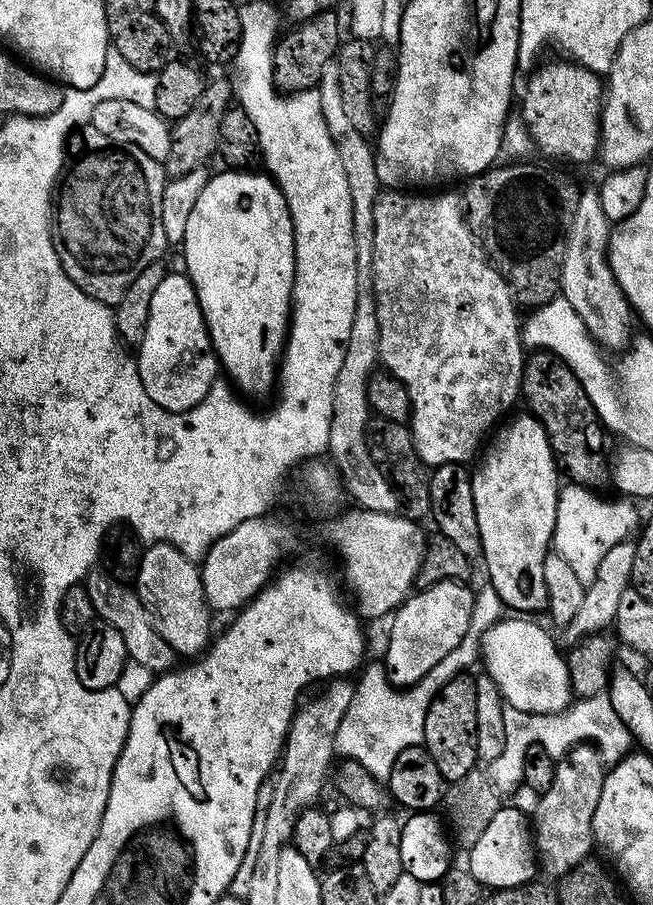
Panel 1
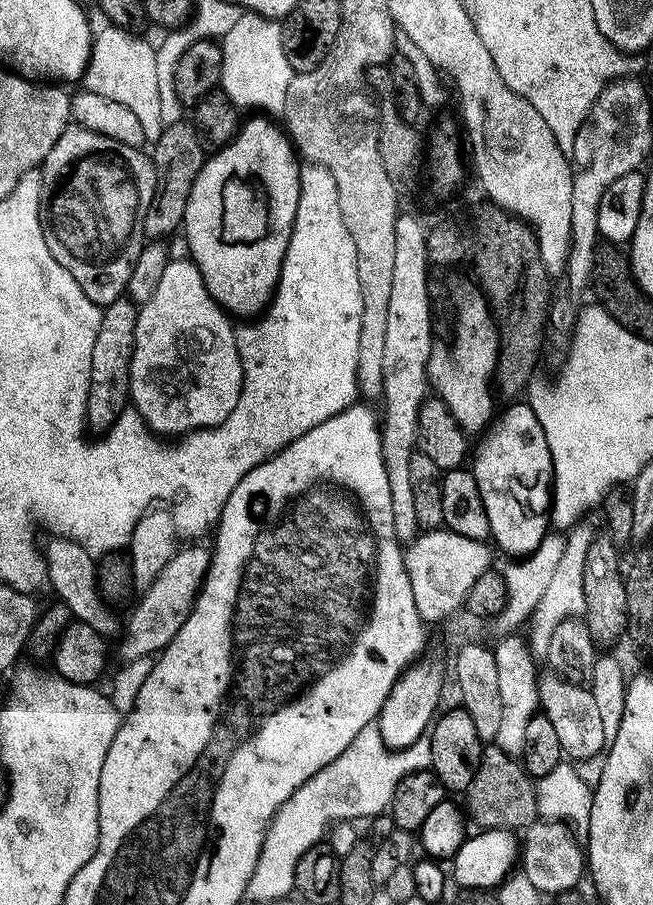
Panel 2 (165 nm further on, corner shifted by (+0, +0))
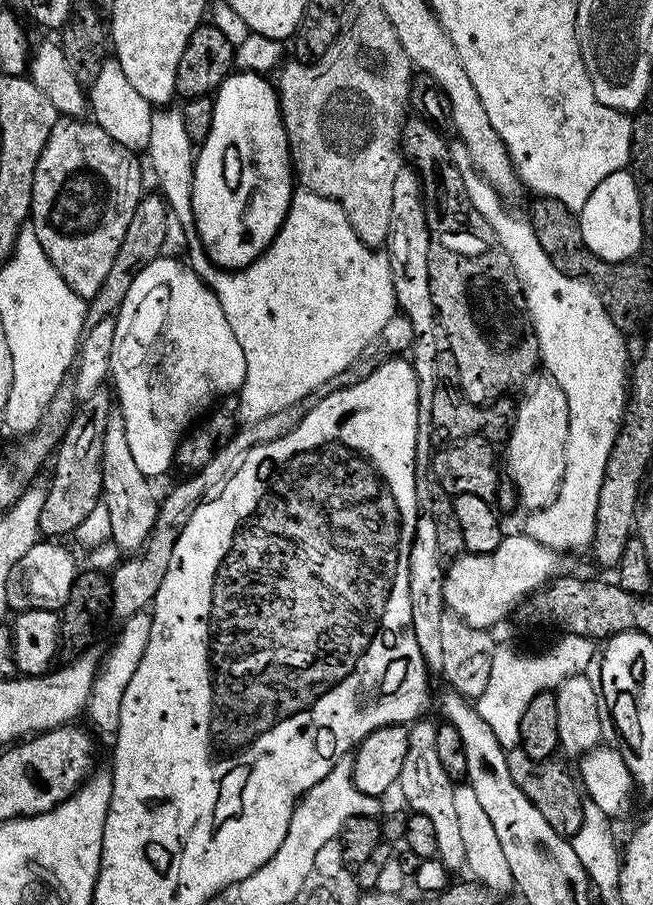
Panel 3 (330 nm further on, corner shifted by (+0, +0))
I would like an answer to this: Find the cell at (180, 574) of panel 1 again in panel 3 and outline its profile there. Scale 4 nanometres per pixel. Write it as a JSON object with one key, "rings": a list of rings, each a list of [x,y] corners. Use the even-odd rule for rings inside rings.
{"rings":[[[113,414],[106,422],[106,434],[102,438],[102,486],[104,487],[102,504],[110,514],[111,543],[115,544],[121,553],[136,554],[144,548],[151,538],[155,526],[158,496],[152,493],[152,488],[148,485],[151,484],[149,477],[144,476],[142,470],[138,470],[134,457],[130,454],[130,445],[126,443],[124,422],[119,414]]]}

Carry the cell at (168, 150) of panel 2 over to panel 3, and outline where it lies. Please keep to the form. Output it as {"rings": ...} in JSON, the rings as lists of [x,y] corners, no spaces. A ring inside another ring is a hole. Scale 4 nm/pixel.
{"rings":[[[146,194],[141,197],[140,203],[135,208],[134,217],[126,228],[126,235],[119,246],[118,255],[114,258],[110,272],[106,274],[106,279],[102,282],[98,294],[85,305],[83,318],[85,331],[93,329],[106,319],[111,319],[119,311],[122,302],[125,300],[126,291],[130,290],[134,278],[150,262],[159,259],[170,212],[164,198],[158,194],[155,195]]]}

